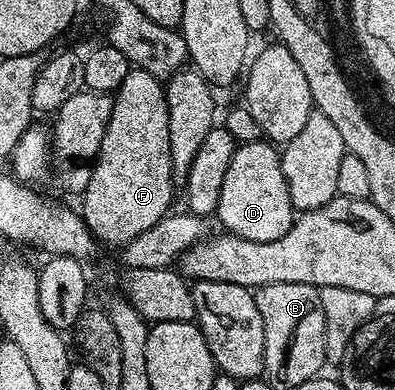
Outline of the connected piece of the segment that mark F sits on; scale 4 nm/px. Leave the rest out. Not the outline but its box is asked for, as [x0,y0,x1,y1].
[79,67,175,249]

